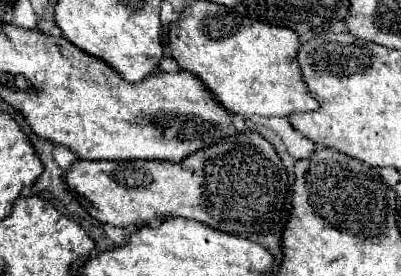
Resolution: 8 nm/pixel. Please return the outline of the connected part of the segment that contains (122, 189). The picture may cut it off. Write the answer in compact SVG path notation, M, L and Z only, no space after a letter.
M237 131L235 135L231 135L229 139L223 139L219 143L213 143L209 147L205 147L205 151L195 151L193 155L189 155L189 159L181 161L181 163L163 163L163 161L85 161L85 159L77 159L69 171L65 173L65 185L67 189L73 193L77 193L77 197L81 197L81 205L87 209L87 213L91 217L95 217L99 223L109 223L115 227L127 227L127 225L135 225L137 221L149 221L157 217L185 217L185 219L193 219L205 225L233 225L233 233L237 235L251 235L251 233L279 233L289 217L289 187L287 187L287 171L281 163L281 159L277 157L275 149L271 147L271 143L267 143L257 131Z

